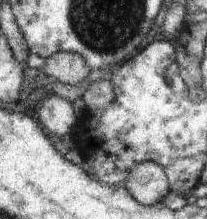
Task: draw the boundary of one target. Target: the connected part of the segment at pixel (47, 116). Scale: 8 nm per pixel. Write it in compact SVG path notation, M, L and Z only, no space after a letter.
M48 93L43 96L38 115L42 127L60 139L72 134L77 125L78 118L74 115L72 103L58 95Z

